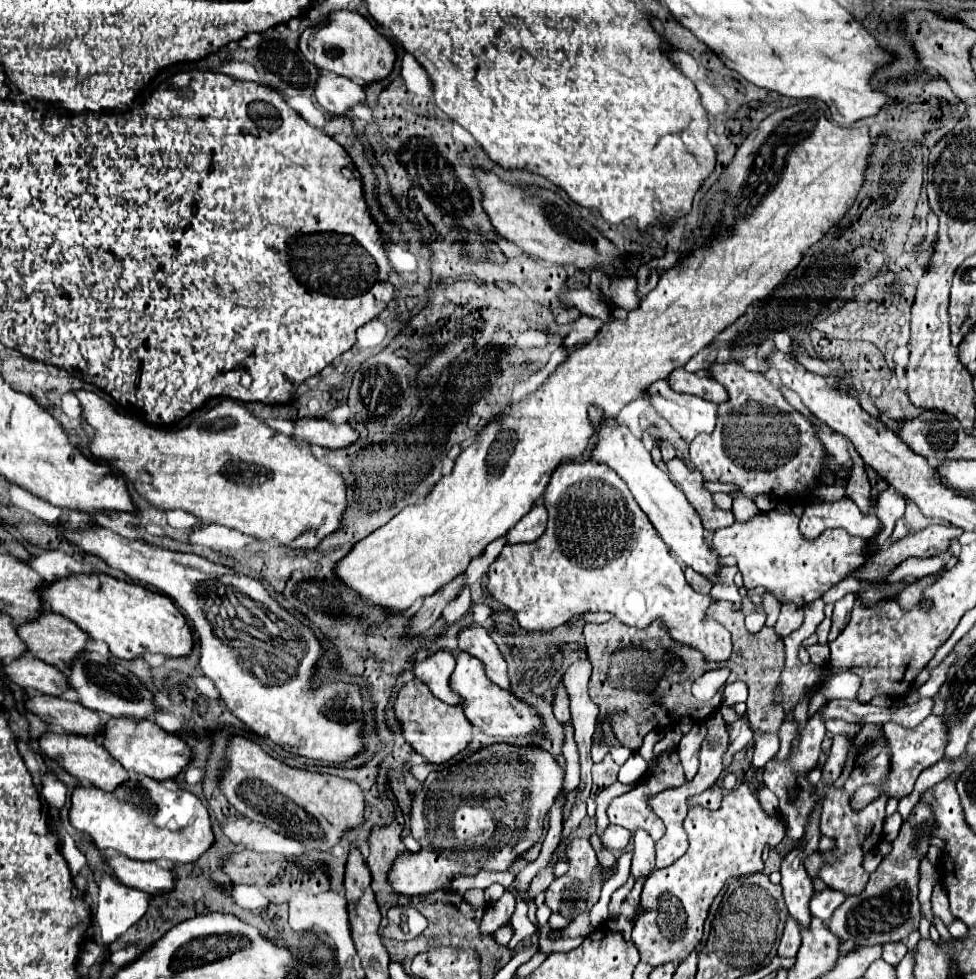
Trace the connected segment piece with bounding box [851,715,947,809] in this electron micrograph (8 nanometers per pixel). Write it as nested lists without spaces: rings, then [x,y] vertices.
[[[929,715],[915,729],[903,729],[903,727],[899,727],[895,723],[885,723],[883,731],[885,731],[885,737],[887,737],[889,747],[891,747],[891,773],[889,773],[889,779],[885,781],[883,787],[871,787],[871,785],[861,787],[851,799],[853,809],[865,807],[869,801],[873,801],[879,795],[879,791],[885,791],[889,797],[909,795],[913,791],[913,785],[915,785],[915,779],[917,779],[919,771],[923,771],[927,765],[933,765],[933,763],[941,761],[945,756],[947,732],[944,723],[941,723],[941,721],[943,721],[941,716]]]

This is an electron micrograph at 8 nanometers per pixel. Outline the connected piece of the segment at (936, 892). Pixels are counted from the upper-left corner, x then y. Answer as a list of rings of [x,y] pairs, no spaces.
[[[937,883],[935,887],[933,887],[933,895],[931,895],[931,907],[933,907],[933,913],[945,923],[945,925],[949,925],[949,923],[953,923],[955,921],[955,917],[953,917],[953,913],[949,911],[949,901],[947,901],[947,891],[943,889],[943,885],[941,883]]]

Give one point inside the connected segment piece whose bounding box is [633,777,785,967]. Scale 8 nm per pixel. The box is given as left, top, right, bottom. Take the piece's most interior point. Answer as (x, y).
(727, 843)

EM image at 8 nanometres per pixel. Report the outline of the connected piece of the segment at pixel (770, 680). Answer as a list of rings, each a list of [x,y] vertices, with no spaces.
[[[739,627],[731,633],[733,637],[733,655],[729,661],[733,661],[731,677],[729,681],[745,681],[749,687],[749,697],[753,699],[755,705],[759,705],[759,725],[755,725],[753,733],[755,735],[779,735],[779,727],[783,721],[783,709],[775,707],[779,701],[773,697],[773,689],[779,683],[779,675],[785,667],[785,645],[783,639],[769,627],[763,627],[759,633],[749,633],[747,629]]]

